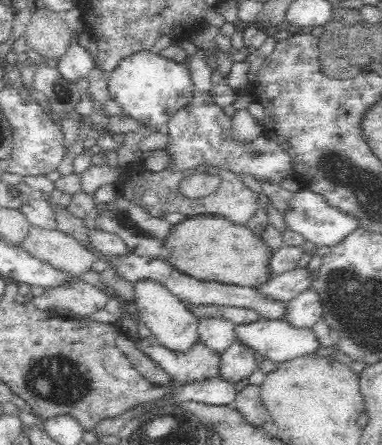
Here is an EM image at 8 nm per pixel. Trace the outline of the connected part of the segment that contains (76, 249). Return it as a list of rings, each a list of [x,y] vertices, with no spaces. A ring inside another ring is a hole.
[[[31,224],[25,230],[18,246],[40,262],[78,275],[90,269],[97,258],[96,254],[80,243],[72,233],[35,224]]]

